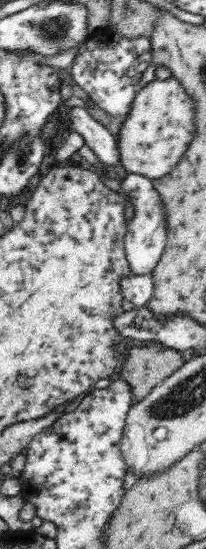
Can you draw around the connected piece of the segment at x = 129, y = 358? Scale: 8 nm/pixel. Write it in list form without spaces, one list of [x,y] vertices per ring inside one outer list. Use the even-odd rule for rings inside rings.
[[[155,340],[149,341],[149,344],[145,341],[145,346],[131,348],[122,365],[120,378],[130,384],[138,401],[184,362],[179,350],[165,347]]]

